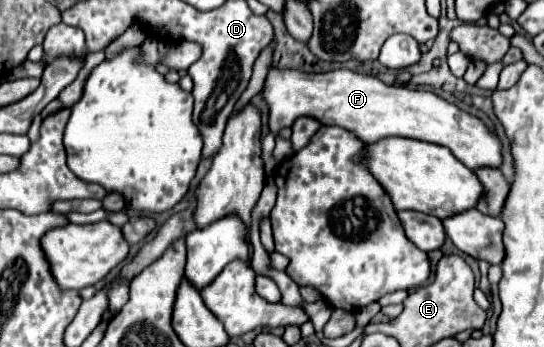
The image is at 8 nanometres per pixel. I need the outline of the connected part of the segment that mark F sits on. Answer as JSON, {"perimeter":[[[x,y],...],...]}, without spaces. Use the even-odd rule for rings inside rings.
{"perimeter":[[[269,68],[263,92],[269,104],[269,128],[273,134],[291,126],[299,116],[313,116],[327,126],[351,130],[369,144],[389,136],[415,138],[447,146],[471,170],[501,166],[501,138],[477,116],[427,90],[387,86],[371,74],[357,74],[347,68],[323,74]]]}

